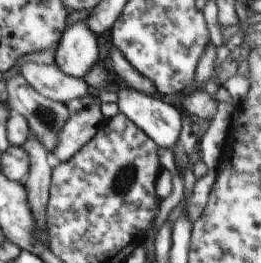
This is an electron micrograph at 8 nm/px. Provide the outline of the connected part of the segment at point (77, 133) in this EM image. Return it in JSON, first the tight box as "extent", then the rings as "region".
{"extent":[52,105,104,163],"region":[[[98,105],[85,107],[80,113],[71,115],[58,135],[52,154],[61,163],[72,160],[72,157],[92,140],[103,121],[104,115]]]}

